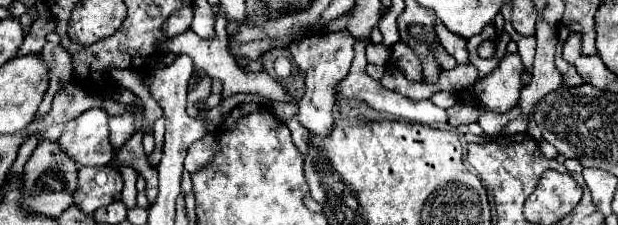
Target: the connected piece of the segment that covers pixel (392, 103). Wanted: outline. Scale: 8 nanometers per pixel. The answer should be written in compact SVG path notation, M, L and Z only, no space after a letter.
M357 39L357 45L359 45L359 55L353 57L353 65L351 65L351 69L349 69L349 75L341 81L341 85L339 85L339 89L337 89L339 97L359 97L359 99L367 101L373 109L377 109L377 111L381 111L381 113L389 113L393 119L407 121L407 123L419 123L419 121L421 121L421 125L447 123L447 111L445 111L445 109L433 105L431 101L419 101L419 103L417 103L417 101L411 101L411 99L407 99L407 97L403 97L403 95L395 93L395 91L385 89L379 81L371 79L371 77L367 75L367 71L365 71L365 67L367 67L367 59L365 59L367 39Z

